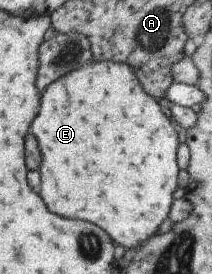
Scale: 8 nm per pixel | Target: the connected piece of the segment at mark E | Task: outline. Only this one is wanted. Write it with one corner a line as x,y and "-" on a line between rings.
110,60
90,61
82,64
82,67
74,68
64,73
62,77
58,77
56,81
52,81
46,91
40,97
40,111
36,115
36,119
30,125
30,133
36,137
36,143
40,147
42,153
42,161
40,161
40,189
38,195
44,201
46,209
60,215
60,217
68,217
68,219
86,219
94,225
98,225
102,231
106,231
106,235
122,245
122,247
134,247
134,245
141,244
147,237
150,237
158,225
166,219
168,207
172,203
172,193
176,189
176,149
178,149
178,135
172,128
170,121
164,117
164,113
156,100
148,93
142,91
141,83
135,76
132,68
126,64
113,62

